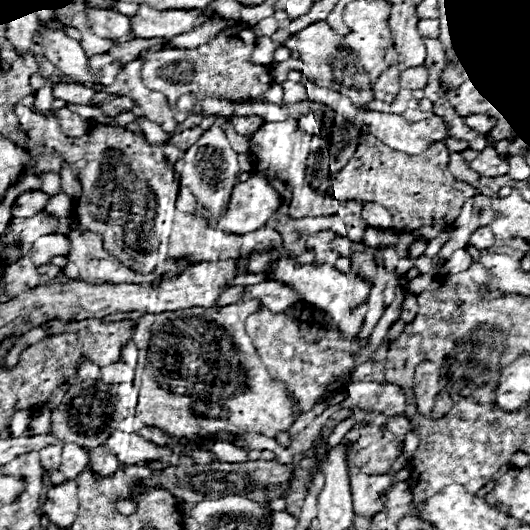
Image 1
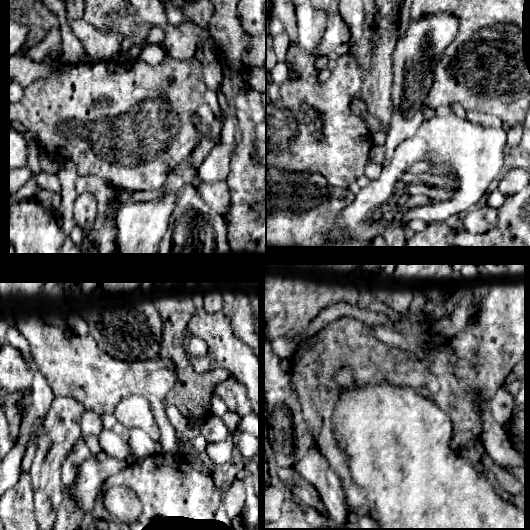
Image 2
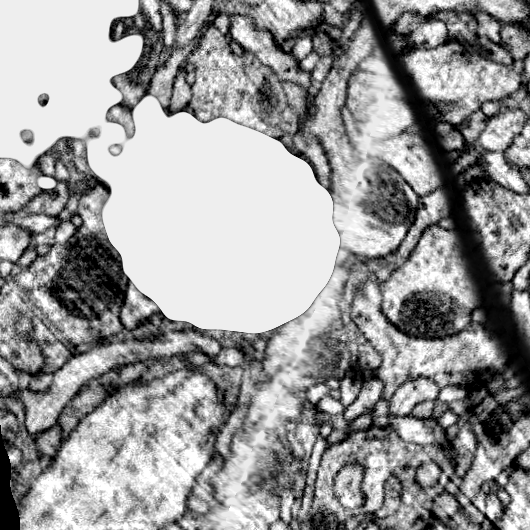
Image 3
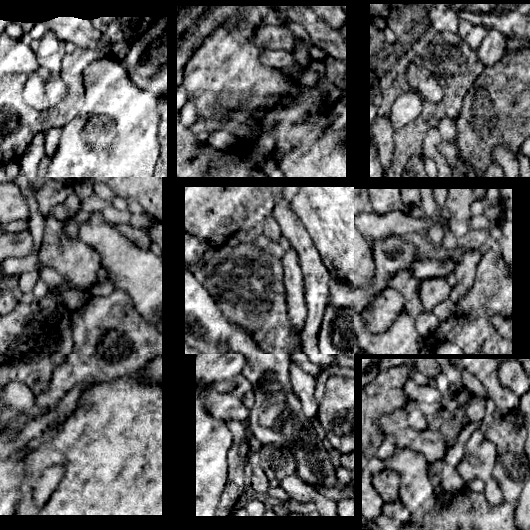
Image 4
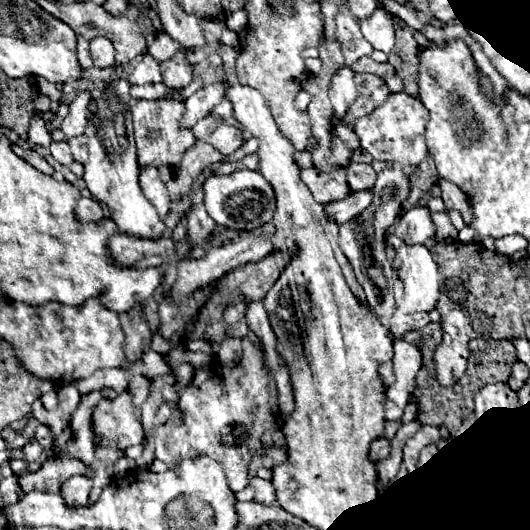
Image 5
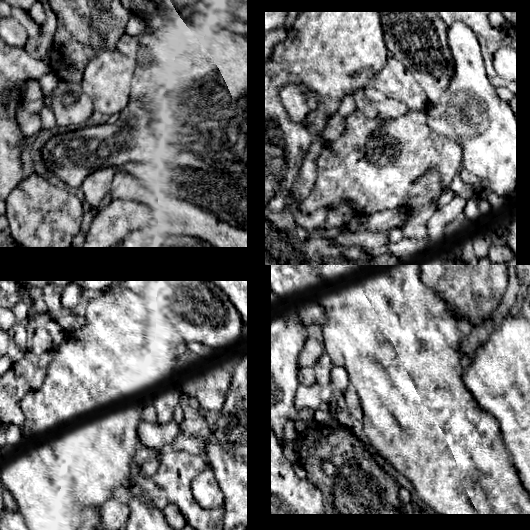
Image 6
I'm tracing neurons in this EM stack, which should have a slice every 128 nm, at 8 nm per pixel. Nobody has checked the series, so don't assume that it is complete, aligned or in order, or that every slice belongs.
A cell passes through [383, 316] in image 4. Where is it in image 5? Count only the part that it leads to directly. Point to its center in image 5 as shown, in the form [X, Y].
[327, 187]

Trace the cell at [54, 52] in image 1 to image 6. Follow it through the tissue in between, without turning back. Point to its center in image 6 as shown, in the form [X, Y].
[289, 277]

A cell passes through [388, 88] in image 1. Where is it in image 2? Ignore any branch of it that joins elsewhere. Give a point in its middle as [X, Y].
[61, 428]

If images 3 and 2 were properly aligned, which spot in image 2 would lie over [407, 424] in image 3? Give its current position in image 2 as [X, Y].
[140, 451]

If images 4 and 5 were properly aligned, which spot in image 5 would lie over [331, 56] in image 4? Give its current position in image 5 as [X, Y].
[410, 424]

